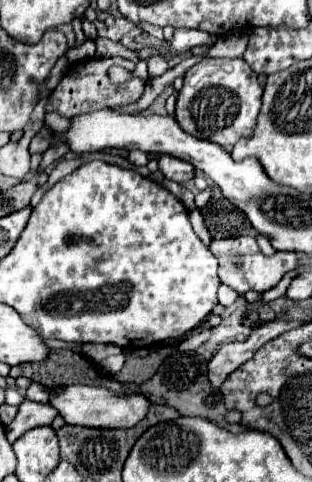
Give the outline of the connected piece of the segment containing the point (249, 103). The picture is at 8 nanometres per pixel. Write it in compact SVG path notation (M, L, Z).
M202 58L184 76L184 88L178 92L174 118L190 136L228 148L240 138L252 136L260 104L262 86L244 58Z

